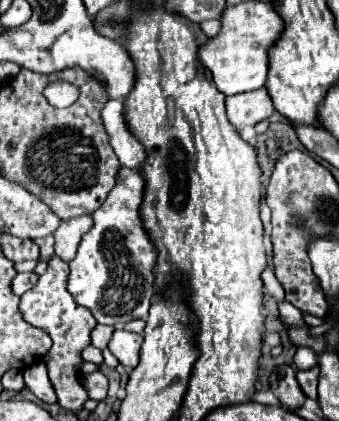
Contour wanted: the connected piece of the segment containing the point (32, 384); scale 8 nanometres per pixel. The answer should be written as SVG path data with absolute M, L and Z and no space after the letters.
M42 361L30 365L26 371L24 371L24 381L26 381L26 387L44 403L56 403L56 393L50 385L50 379L48 379L48 371L46 371L46 365Z

